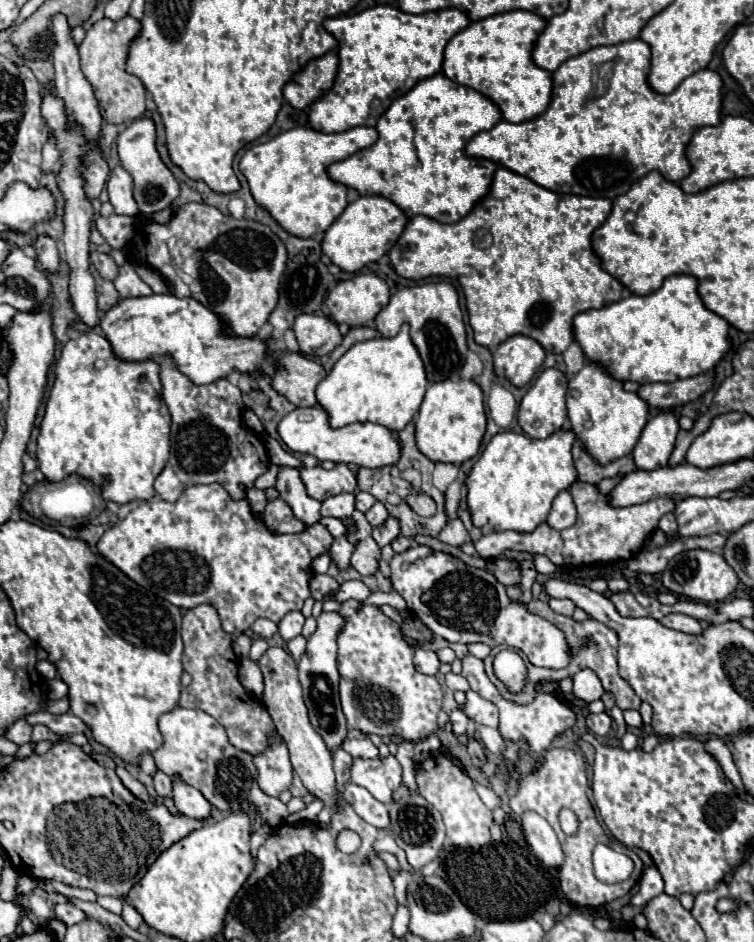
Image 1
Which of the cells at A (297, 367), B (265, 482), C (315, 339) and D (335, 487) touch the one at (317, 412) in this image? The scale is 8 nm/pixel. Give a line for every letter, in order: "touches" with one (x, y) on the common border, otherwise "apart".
A: touches (307, 406)
B: apart
C: apart
D: touches (346, 463)

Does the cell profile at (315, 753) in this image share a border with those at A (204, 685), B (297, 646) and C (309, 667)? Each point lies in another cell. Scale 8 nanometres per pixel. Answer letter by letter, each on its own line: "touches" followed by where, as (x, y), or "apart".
A: touches (269, 713)
B: touches (291, 654)
C: touches (308, 711)

